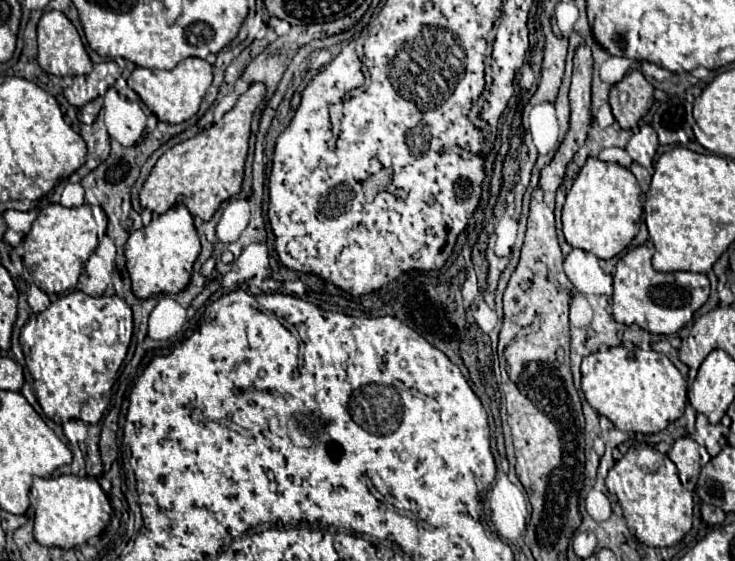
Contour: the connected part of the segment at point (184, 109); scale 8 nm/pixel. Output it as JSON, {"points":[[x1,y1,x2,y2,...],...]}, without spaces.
{"points":[[189,57,183,59,175,69,161,71,161,69,145,69,137,67,131,77,127,79,129,87,141,97,141,101,159,117,163,123,183,123,193,117,213,81,213,66,205,59]]}

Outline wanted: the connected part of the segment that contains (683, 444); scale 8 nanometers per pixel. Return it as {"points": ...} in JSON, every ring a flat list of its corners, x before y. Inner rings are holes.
{"points":[[683,437,673,443,673,447,669,449,667,455,677,465,679,479,681,479,683,487,687,491,693,491,699,471,711,460,705,447,697,445,691,437]]}

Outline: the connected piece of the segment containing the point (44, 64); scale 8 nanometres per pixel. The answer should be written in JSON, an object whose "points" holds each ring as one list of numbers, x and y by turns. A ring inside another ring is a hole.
{"points":[[45,11,39,25,37,25,37,43,39,43,39,55,37,61,45,73,65,77,65,75,87,75,93,69,93,63,81,43,81,37,73,23,61,13,61,11]]}

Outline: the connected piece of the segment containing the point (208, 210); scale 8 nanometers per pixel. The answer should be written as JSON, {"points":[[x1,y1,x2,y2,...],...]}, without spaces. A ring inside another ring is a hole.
{"points":[[251,85,237,101,237,105,223,115,211,129,171,147,155,163,151,175,147,177,143,189,139,191,141,207,155,215,169,211,171,207,183,203,193,217,209,221,219,205,235,197,241,189,243,169,247,159,247,141,251,133,251,117,261,99,265,97,265,85]]}

